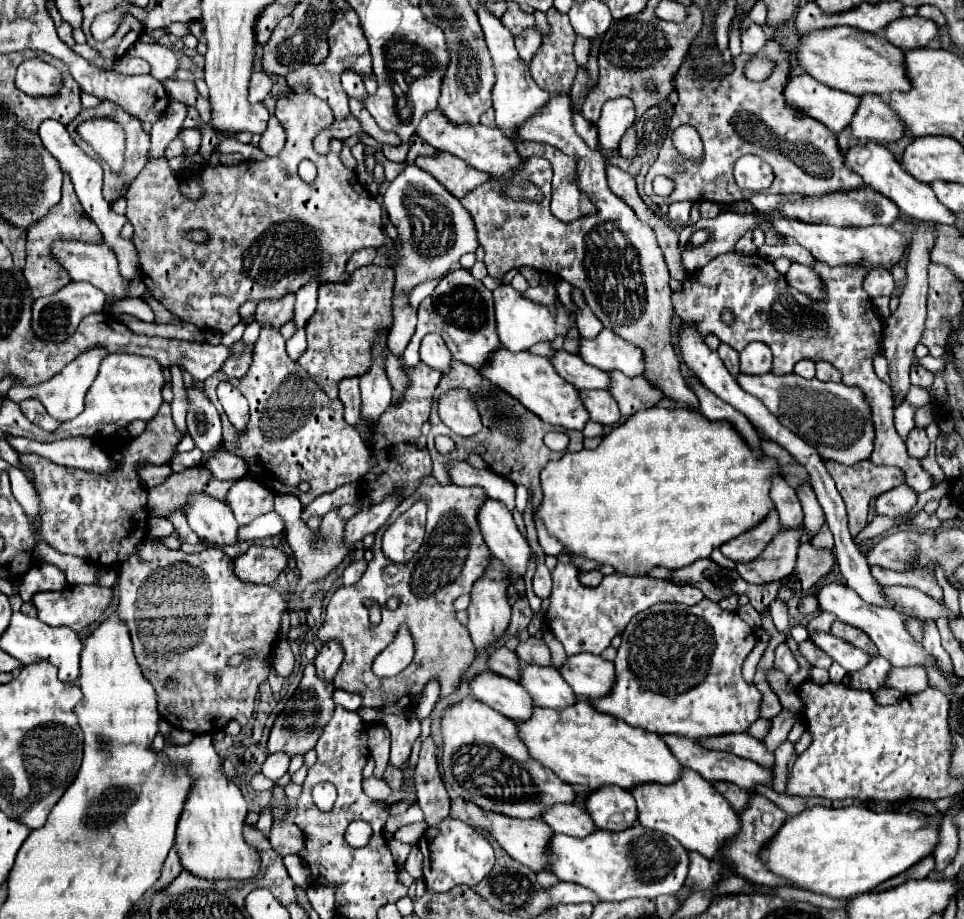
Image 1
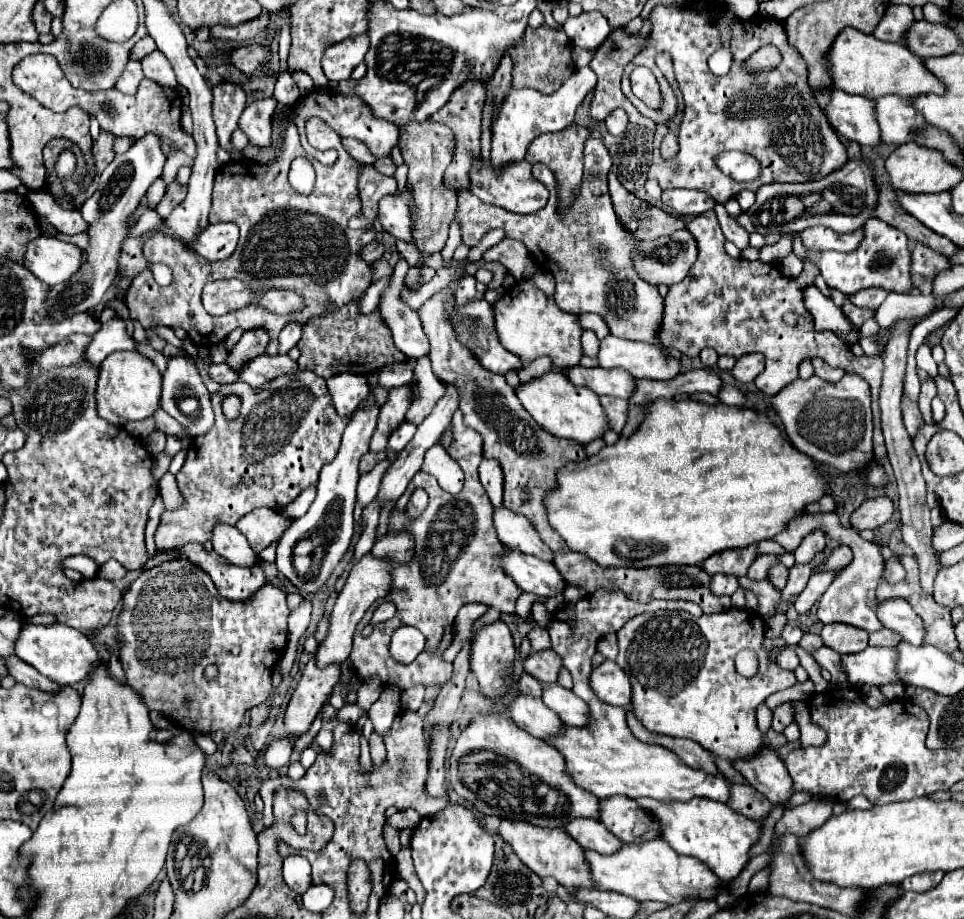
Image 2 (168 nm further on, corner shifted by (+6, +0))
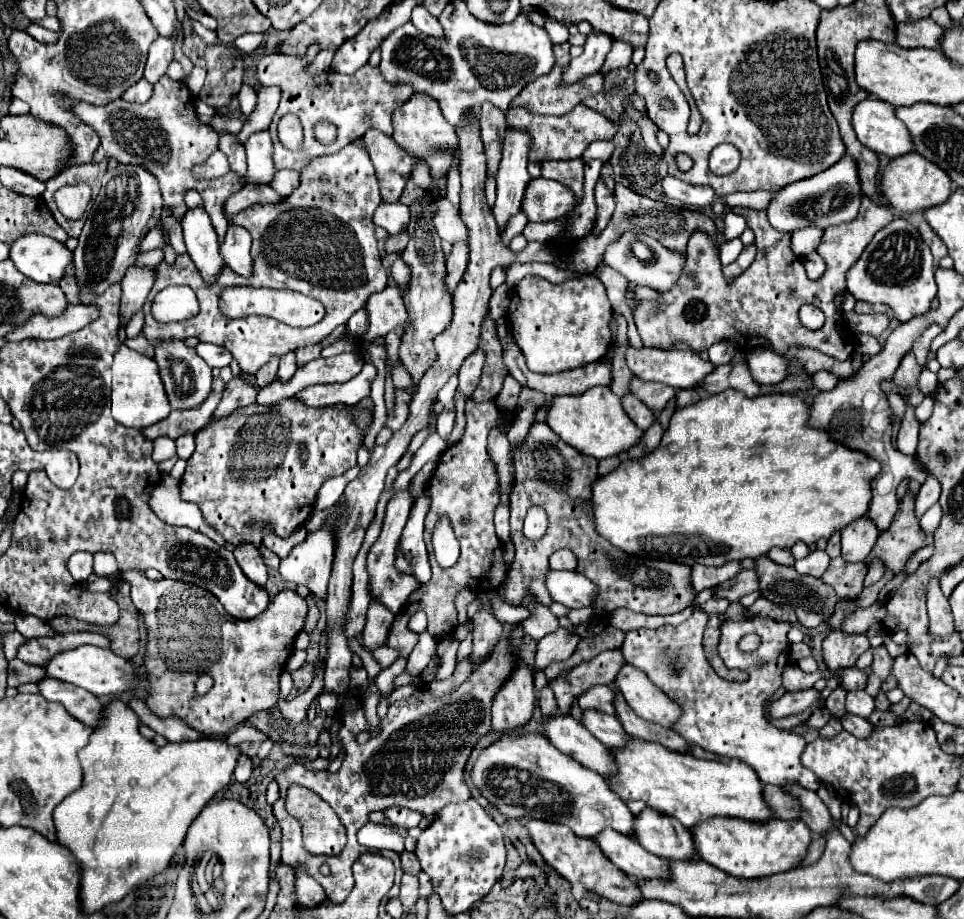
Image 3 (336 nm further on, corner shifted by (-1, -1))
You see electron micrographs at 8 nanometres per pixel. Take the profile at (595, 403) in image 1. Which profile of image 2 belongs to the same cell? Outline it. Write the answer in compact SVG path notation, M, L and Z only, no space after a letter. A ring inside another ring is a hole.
M601 395L599 397L601 407L607 415L607 423L613 431L621 433L625 427L625 419L627 419L627 401L619 399L619 397L609 397L609 395Z

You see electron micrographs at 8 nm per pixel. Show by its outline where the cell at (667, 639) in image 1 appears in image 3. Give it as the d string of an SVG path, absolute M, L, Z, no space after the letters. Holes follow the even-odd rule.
M694 610L692 616L680 626L630 630L626 632L622 654L628 664L646 672L658 688L662 688L672 700L682 706L682 718L678 720L674 730L684 736L686 742L696 744L716 756L740 758L742 762L748 762L764 784L798 784L806 790L818 790L820 780L800 762L800 756L806 748L804 736L772 726L762 714L762 702L766 702L782 686L784 650L788 656L790 648L790 642L786 638L790 624L760 616L752 616L746 622L726 620L722 624L718 654L722 660L730 660L730 668L746 670L750 674L746 682L728 682L712 670L704 656L702 634L706 630L706 622L706 614L702 610ZM748 632L758 634L762 638L762 644L756 652L742 654L738 650L738 640Z

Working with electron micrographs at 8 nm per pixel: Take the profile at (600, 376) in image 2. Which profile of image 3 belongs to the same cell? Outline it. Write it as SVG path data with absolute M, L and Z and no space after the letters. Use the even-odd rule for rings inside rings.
M632 378L632 394L646 402L646 406L654 412L662 412L668 402L676 396L676 390L658 382L644 382L640 378Z

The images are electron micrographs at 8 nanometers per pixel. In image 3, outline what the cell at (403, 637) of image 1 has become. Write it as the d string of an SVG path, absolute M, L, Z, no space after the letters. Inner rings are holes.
M428 630L420 632L420 640L418 640L418 644L414 646L414 650L412 650L410 658L408 658L406 670L408 670L412 676L418 676L418 674L428 666L430 656L432 656L434 650L436 650L436 640L432 638L432 634L430 634Z

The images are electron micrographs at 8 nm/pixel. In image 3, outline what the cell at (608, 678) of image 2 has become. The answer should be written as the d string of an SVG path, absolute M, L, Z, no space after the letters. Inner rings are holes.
M622 666L614 686L622 692L628 706L640 718L672 728L680 718L680 706L676 700L668 698L660 688L652 686L650 678L634 666Z

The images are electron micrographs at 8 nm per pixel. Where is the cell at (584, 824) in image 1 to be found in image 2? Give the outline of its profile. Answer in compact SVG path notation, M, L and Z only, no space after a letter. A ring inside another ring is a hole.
M575 817L573 821L565 823L563 829L583 849L593 849L597 853L615 853L621 847L621 841L617 837L613 837L613 833L609 833L605 829L605 825L601 825L601 821L597 821L597 819Z

